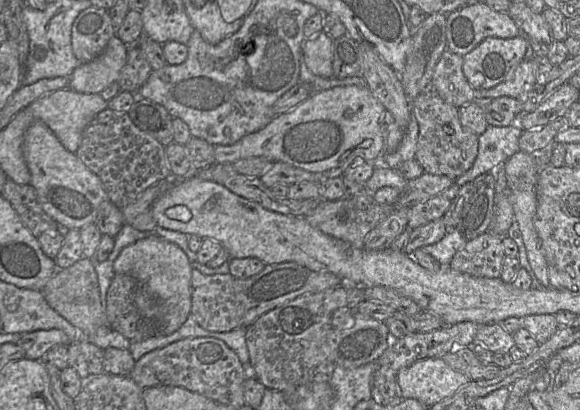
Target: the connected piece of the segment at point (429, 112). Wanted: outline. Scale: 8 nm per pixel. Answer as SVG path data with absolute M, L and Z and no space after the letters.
M431 82L411 101L411 113L419 125L414 159L424 172L456 179L472 167L478 154L479 135L461 124L459 109L445 102Z

